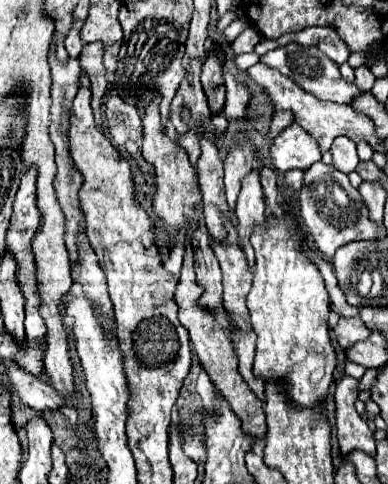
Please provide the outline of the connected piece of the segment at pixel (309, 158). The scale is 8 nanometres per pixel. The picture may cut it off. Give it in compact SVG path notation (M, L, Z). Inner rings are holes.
M291 124L271 142L271 160L277 172L305 170L321 160L317 142L299 126Z

